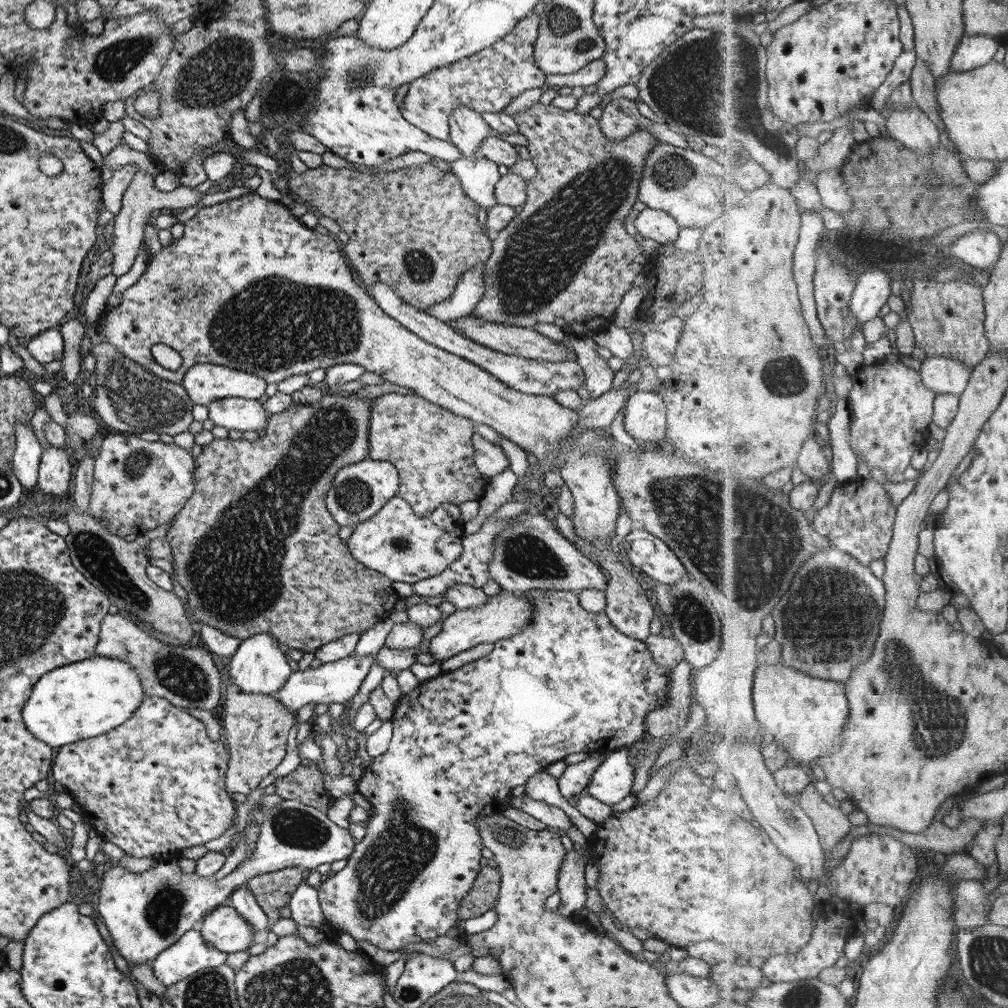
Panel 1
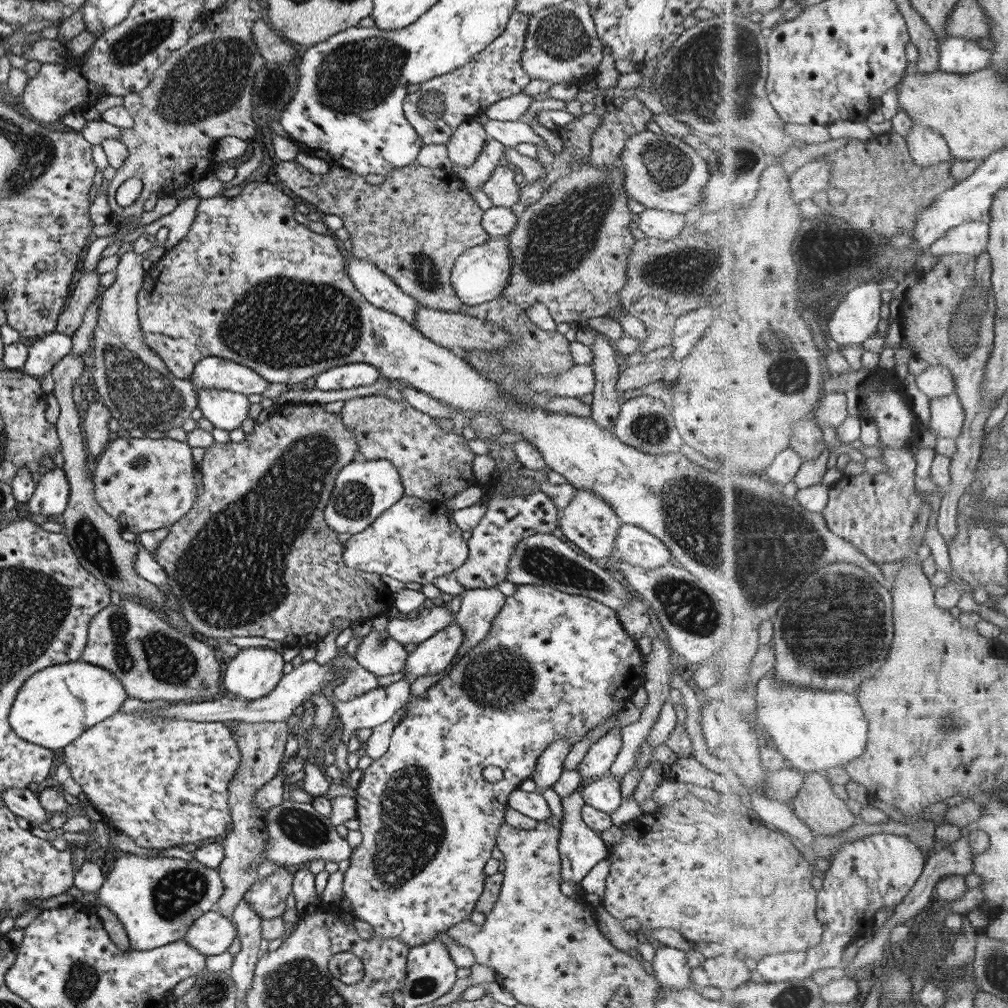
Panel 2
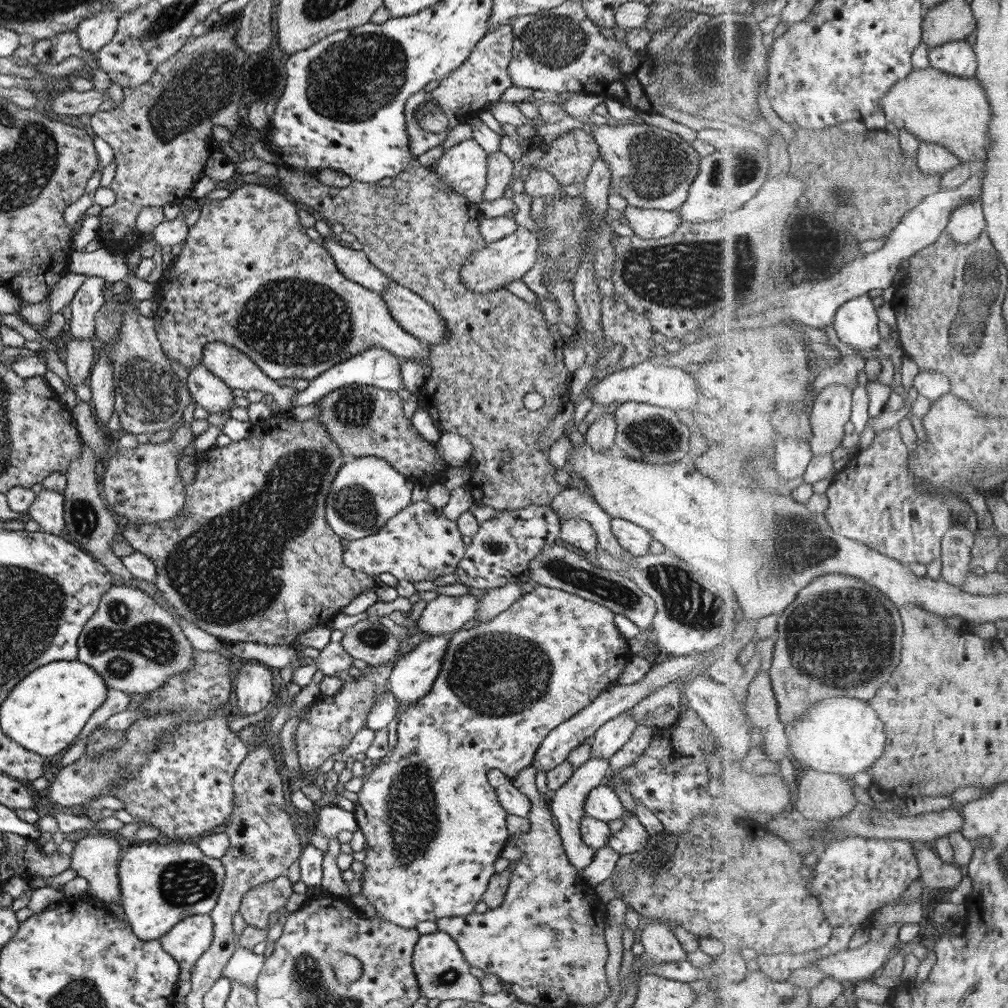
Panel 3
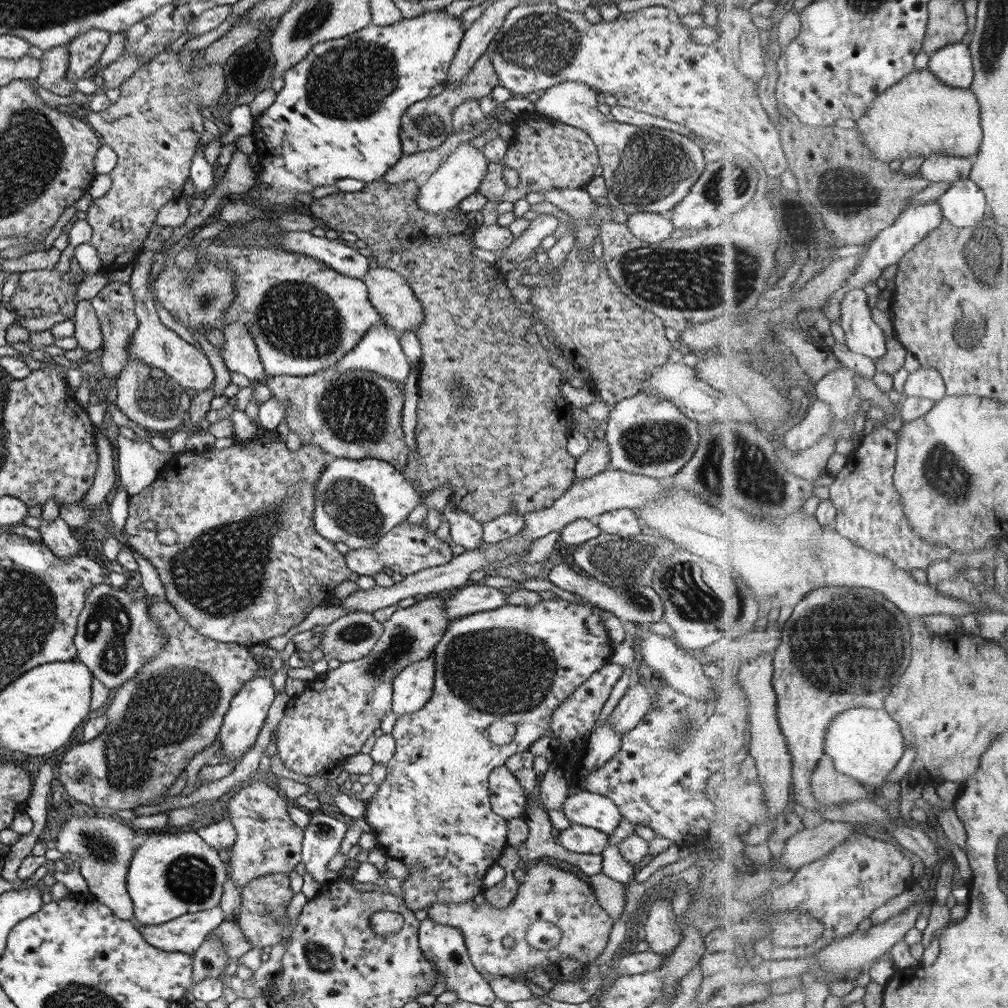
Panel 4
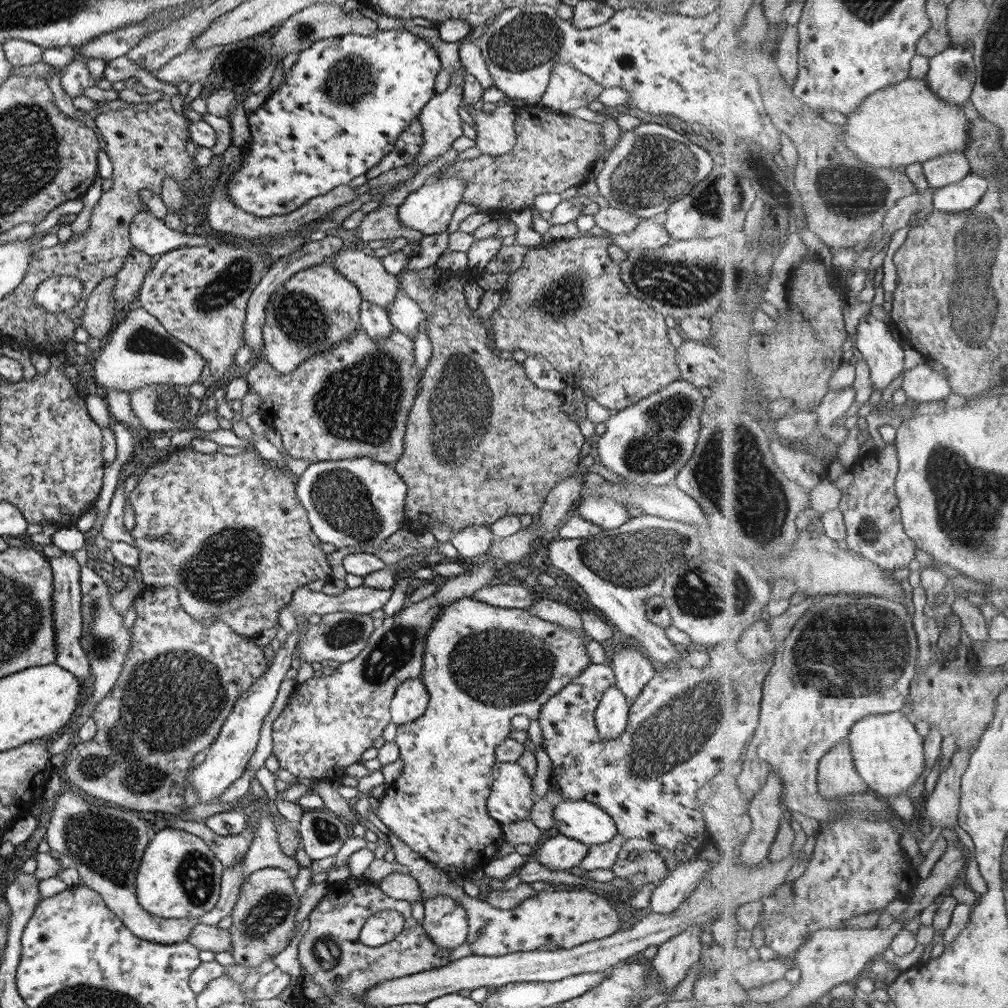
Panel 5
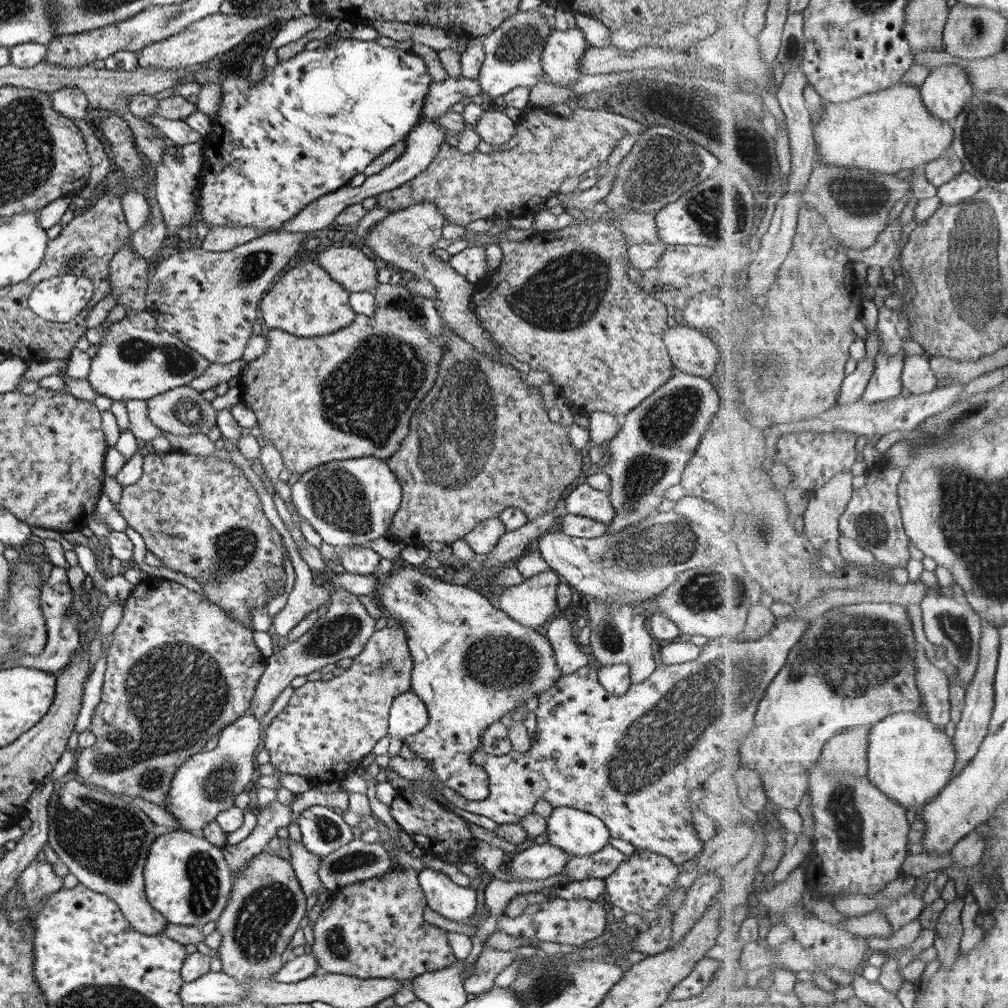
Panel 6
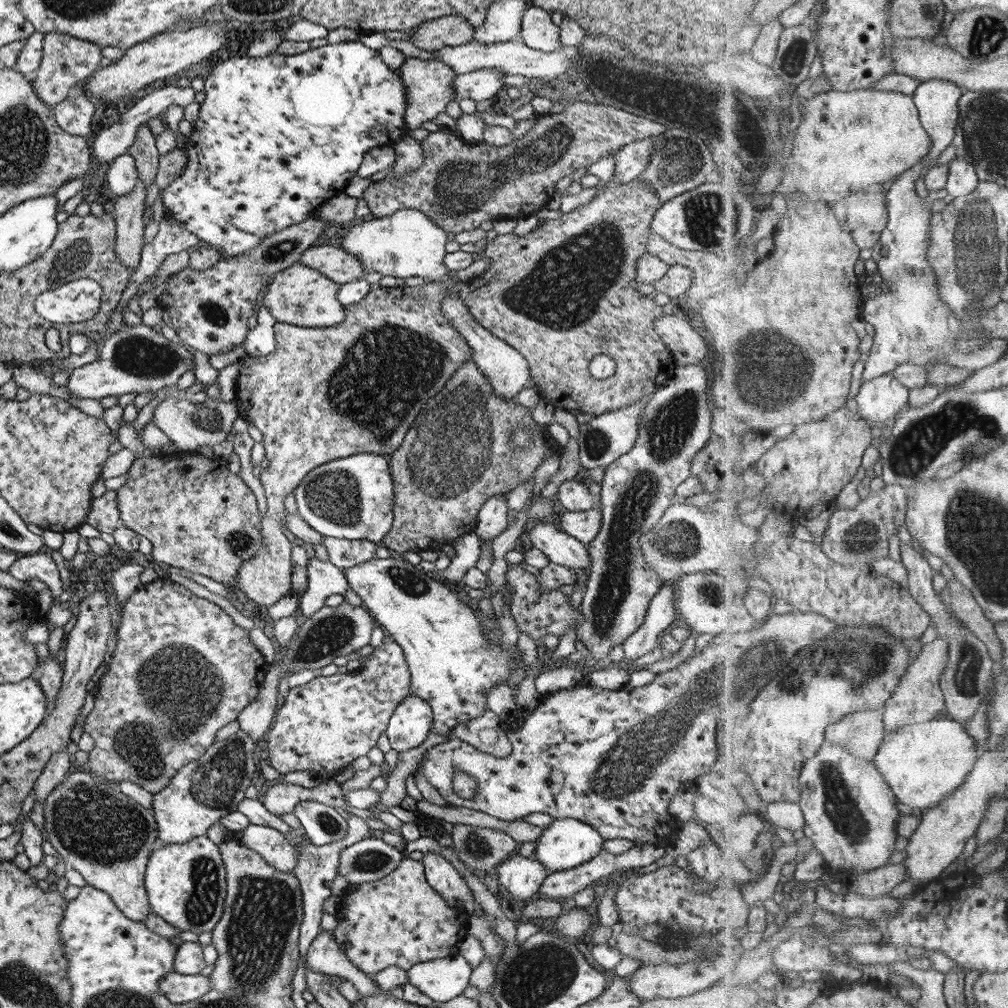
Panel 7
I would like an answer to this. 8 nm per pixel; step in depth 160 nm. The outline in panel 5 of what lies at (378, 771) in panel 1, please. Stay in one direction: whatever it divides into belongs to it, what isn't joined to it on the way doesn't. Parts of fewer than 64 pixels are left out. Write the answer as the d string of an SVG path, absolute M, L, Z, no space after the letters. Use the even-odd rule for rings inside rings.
M467 597L447 603L443 610L439 610L439 614L433 620L429 632L424 636L421 674L418 676L419 681L425 685L425 691L427 691L428 702L426 709L413 722L399 724L396 728L393 743L397 748L397 757L403 760L403 768L398 779L393 780L378 799L376 808L377 818L385 824L390 834L397 836L413 852L427 859L441 870L443 867L455 867L465 873L479 866L484 867L488 862L491 862L491 856L502 843L500 823L487 814L486 806L490 786L492 785L491 767L496 761L494 759L494 748L508 737L510 730L513 730L509 720L515 714L523 714L530 720L538 720L539 707L547 702L551 696L559 692L565 684L569 684L571 680L574 680L575 676L590 663L588 654L585 653L587 642L589 642L589 636L585 634L584 630L573 633L573 631L563 629L563 627L559 627L559 625L555 625L550 621L540 620L527 609L497 608Z

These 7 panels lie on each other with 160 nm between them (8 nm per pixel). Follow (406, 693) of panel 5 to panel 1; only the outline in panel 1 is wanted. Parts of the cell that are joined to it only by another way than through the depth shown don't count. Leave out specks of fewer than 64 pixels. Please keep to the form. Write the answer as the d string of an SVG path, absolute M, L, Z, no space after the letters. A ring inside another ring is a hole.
M499 590L497 595L487 597L487 599L488 601L481 604L481 607L454 611L453 614L444 616L444 620L441 622L441 630L429 642L426 642L426 650L431 654L431 658L441 663L454 654L471 648L471 646L480 645L482 642L493 644L496 640L509 638L523 632L523 626L529 624L531 618L533 618L535 607L527 599L526 592L509 593L509 591Z

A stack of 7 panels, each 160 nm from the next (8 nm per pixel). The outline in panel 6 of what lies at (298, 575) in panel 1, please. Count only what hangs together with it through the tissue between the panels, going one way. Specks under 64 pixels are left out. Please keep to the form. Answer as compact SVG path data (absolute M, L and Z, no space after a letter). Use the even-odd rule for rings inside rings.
M168 452L149 453L142 458L142 474L140 478L135 483L122 487L122 493L115 509L126 520L128 526L133 528L137 534L140 534L143 543L145 543L145 549L150 551L155 558L159 559L164 568L196 581L201 586L201 592L203 592L203 595L201 595L202 599L205 599L205 602L215 604L223 614L227 614L231 620L239 622L239 626L249 628L252 625L251 611L254 608L265 611L265 606L271 595L275 597L284 593L286 577L283 568L282 553L285 551L285 546L277 531L275 531L263 515L261 503L257 498L255 490L251 487L251 483L245 479L241 470L237 469L232 461L231 463L227 463L224 458L219 458L216 455L203 456Z

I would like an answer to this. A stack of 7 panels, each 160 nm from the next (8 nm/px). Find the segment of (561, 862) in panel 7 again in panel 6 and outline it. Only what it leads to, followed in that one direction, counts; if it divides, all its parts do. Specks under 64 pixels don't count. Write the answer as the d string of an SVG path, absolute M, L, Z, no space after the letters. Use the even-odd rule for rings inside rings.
M555 807L551 809L546 819L547 841L549 845L560 848L569 857L585 856L601 850L610 842L609 830L599 818L589 812L575 808Z

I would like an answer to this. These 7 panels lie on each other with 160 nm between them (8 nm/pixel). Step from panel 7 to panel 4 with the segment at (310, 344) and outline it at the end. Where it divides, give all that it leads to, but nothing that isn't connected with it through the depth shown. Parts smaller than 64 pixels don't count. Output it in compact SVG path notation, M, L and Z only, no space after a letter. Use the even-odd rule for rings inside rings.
M331 366L311 376L268 376L263 383L275 400L286 402L282 420L297 434L301 445L312 444L331 459L371 457L387 461L399 472L405 466L408 451L401 428L404 393L392 380L357 369L338 373Z

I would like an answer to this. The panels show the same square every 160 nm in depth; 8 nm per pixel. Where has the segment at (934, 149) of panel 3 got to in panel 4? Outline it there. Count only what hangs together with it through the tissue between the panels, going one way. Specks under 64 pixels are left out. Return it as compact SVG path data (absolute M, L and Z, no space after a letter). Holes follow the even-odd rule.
M932 154L920 168L920 176L931 182L958 181L969 179L974 163L969 157Z

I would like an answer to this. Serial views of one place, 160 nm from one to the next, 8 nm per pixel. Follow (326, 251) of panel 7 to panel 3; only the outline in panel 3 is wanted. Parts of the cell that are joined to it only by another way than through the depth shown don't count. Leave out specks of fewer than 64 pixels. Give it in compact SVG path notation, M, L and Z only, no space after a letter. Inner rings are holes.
M389 282L380 296L391 318L407 334L434 345L448 336L441 317L435 309L411 289Z

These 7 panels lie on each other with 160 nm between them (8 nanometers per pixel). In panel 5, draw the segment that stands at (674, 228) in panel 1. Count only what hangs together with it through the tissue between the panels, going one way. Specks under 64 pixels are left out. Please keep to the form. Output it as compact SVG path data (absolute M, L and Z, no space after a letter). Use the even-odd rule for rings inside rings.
M649 219L640 220L636 228L627 234L611 234L594 225L587 231L586 237L592 235L609 237L613 244L626 252L632 249L656 249L662 247L670 239L662 224Z

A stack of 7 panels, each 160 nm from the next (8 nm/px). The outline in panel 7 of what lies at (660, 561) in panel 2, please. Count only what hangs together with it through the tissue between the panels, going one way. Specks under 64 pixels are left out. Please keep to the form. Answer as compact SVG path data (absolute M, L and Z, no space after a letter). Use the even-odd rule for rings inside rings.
M579 478L561 482L555 493L555 500L557 500L557 502L559 502L561 506L565 507L565 510L569 512L587 510L591 507L599 509L599 505L597 504L597 495L590 494L587 483L588 482L582 481Z

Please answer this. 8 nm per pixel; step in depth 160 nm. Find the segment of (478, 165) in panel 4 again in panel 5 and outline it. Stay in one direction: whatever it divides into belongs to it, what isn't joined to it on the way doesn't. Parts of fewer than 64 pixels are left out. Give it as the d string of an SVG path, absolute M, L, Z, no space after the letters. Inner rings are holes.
M457 176L430 179L419 188L410 192L397 208L397 220L400 226L416 230L423 235L439 234L447 230L447 224L456 206L461 202L464 180Z

